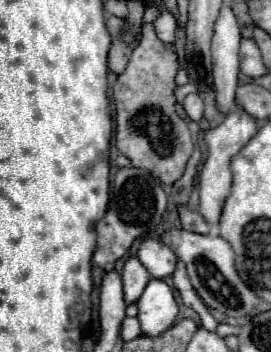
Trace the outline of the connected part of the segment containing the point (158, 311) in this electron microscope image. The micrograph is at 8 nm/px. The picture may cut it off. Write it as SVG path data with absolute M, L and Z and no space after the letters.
M151 278L137 300L139 306L139 322L141 330L147 336L159 336L169 326L173 326L177 318L177 302L173 298L171 288L165 280Z

